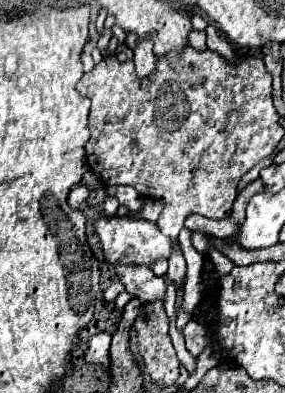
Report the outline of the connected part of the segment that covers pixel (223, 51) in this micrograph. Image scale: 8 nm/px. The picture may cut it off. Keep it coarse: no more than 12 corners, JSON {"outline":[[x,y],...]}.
{"outline":[[208,25],[208,49],[230,63],[238,59],[232,45]]}

